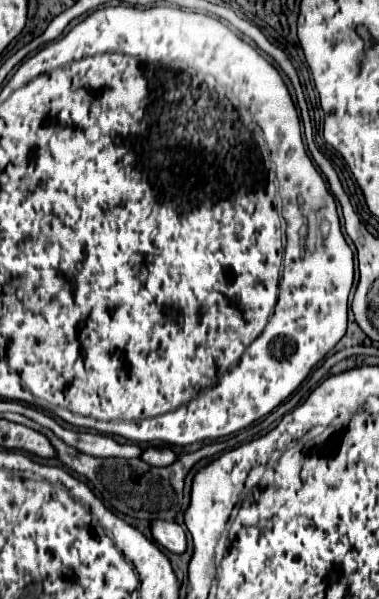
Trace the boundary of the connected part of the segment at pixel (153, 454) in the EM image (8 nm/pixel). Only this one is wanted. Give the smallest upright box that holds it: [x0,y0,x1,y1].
[141,446,175,466]

